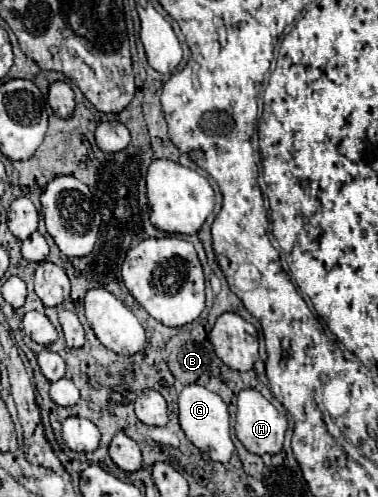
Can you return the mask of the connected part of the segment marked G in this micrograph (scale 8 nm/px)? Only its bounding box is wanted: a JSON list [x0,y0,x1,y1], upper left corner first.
[179,384,235,462]

